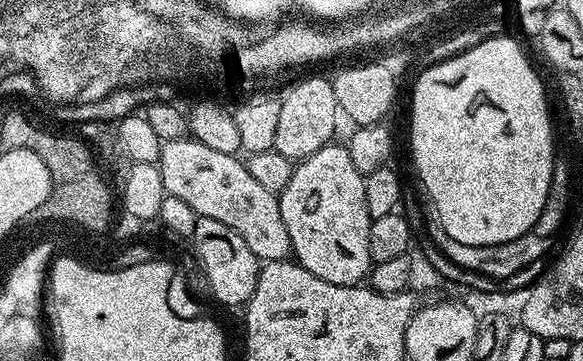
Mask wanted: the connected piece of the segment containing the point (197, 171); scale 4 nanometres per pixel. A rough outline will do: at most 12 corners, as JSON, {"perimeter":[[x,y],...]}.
{"perimeter":[[163,142],[165,194],[218,219],[261,262],[291,254],[279,196],[239,156]]}

